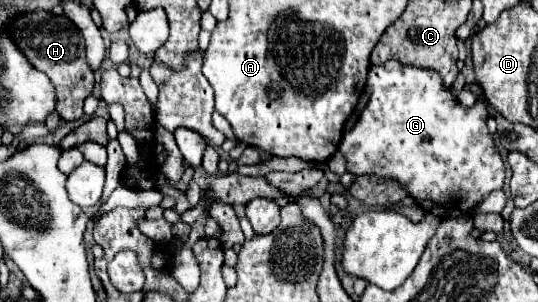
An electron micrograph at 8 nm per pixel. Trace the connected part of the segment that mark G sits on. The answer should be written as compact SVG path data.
M386 61L382 65L372 65L368 71L368 85L372 87L370 101L362 111L358 123L342 137L340 153L346 157L346 171L354 177L376 175L384 179L396 179L420 209L444 219L466 217L474 207L488 197L492 191L504 185L504 163L494 137L486 127L488 111L486 105L476 103L472 107L462 107L444 87L438 71L404 65L400 61Z

